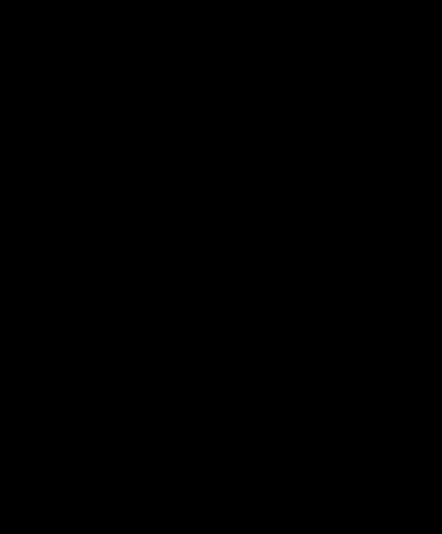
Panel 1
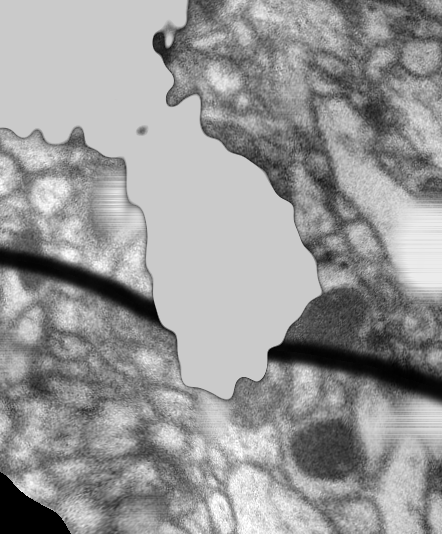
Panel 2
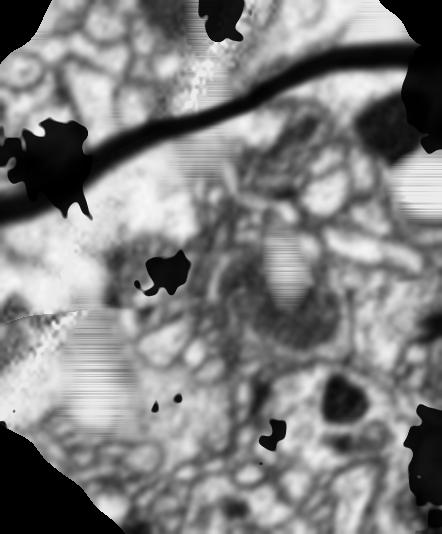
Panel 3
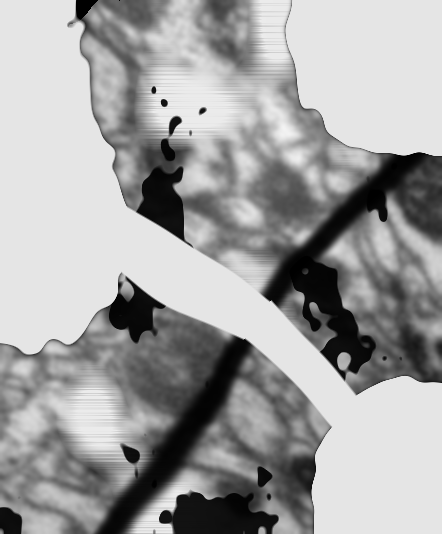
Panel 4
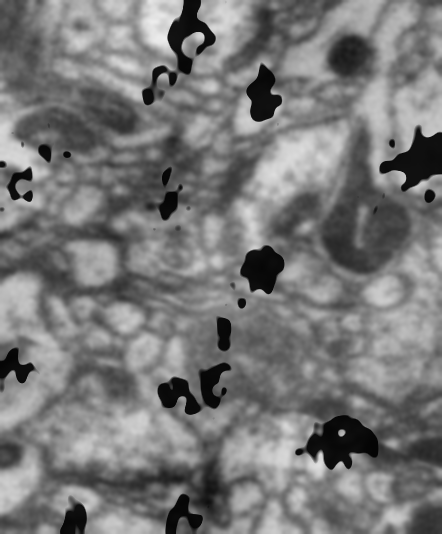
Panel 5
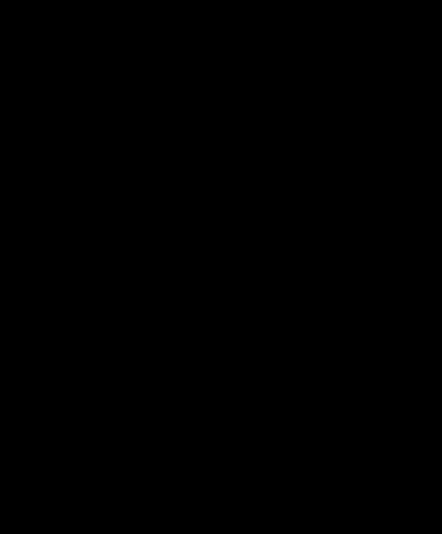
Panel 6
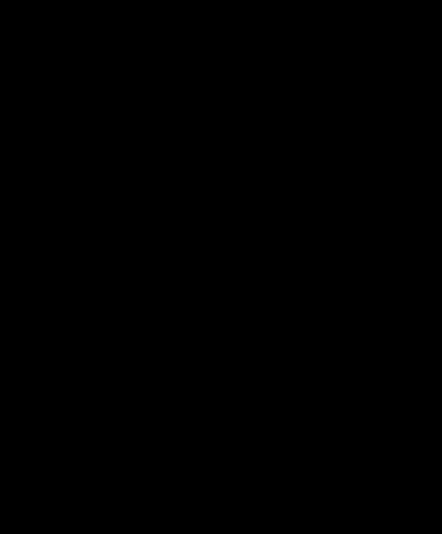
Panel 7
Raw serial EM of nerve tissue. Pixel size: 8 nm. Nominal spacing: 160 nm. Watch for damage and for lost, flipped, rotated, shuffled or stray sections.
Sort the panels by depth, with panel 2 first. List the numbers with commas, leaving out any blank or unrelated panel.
2, 4, 5, 3

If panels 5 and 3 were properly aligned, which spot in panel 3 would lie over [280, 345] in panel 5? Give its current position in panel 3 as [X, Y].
[256, 303]

